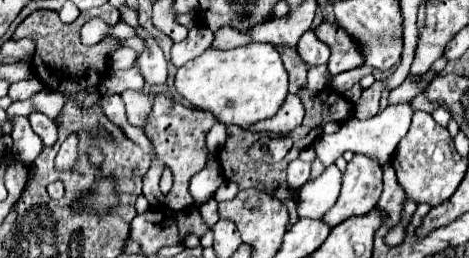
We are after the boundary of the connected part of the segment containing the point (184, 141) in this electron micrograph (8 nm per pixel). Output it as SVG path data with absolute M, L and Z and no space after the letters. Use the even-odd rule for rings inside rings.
M162 93L156 95L152 113L150 113L150 121L144 127L144 133L154 143L156 153L158 153L158 161L154 161L148 169L148 173L143 176L143 194L148 199L150 206L157 206L165 199L159 188L164 167L170 167L172 175L174 175L174 187L172 187L174 189L174 211L180 211L180 209L192 205L192 195L188 193L190 177L196 175L206 165L206 157L208 157L206 133L210 131L210 127L214 123L216 123L216 117L212 117L212 113L208 113L208 111L184 107L184 105L168 99ZM151 181L154 181L154 184L151 184Z

